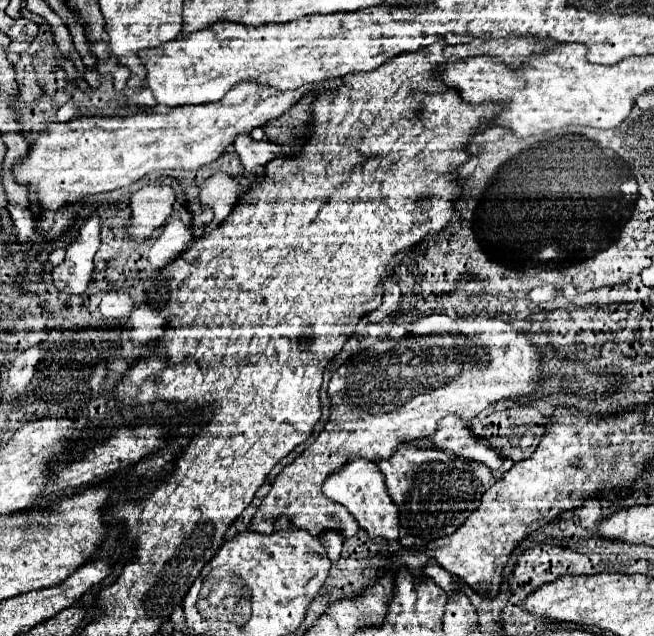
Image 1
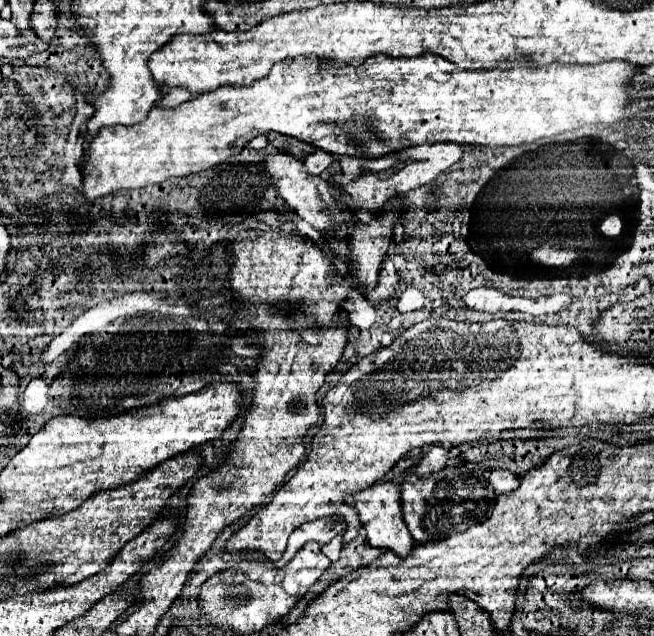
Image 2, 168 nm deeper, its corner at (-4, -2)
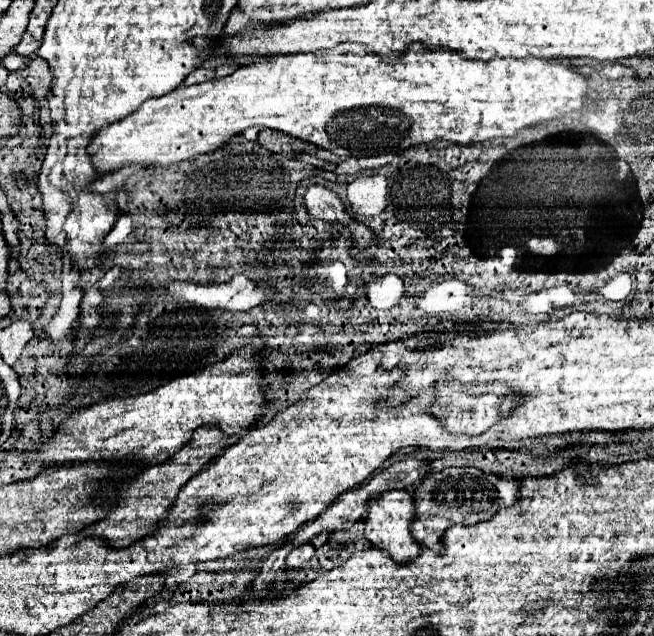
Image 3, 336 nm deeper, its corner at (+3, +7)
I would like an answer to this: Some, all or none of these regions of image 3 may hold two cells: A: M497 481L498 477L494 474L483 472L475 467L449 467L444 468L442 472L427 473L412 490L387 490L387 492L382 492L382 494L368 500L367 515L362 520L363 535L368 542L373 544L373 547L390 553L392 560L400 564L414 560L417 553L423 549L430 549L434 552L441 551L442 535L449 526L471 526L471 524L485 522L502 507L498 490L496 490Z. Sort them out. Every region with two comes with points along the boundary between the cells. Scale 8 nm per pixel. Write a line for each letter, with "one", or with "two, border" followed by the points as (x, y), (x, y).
A: two, border (410, 490), (414, 513), (409, 530), (422, 549)

